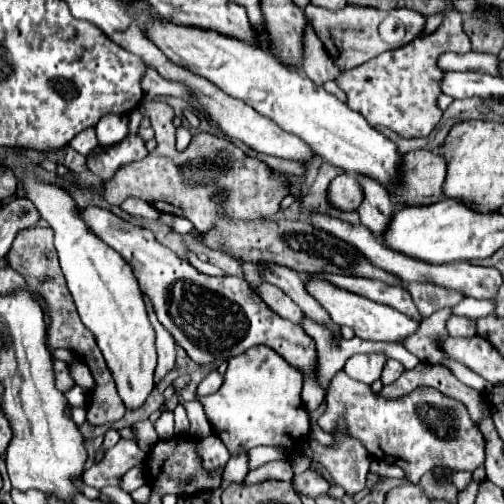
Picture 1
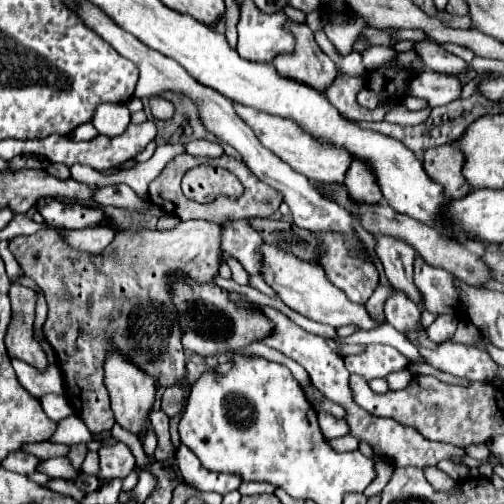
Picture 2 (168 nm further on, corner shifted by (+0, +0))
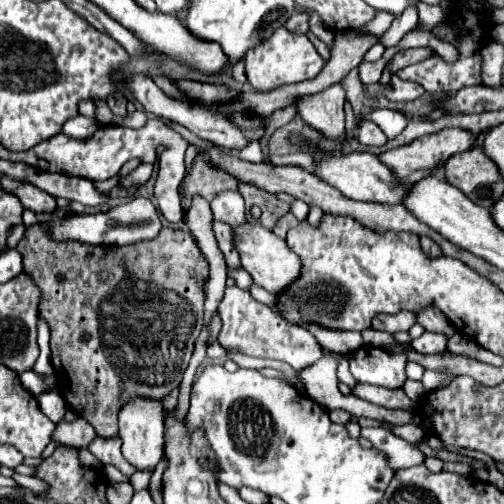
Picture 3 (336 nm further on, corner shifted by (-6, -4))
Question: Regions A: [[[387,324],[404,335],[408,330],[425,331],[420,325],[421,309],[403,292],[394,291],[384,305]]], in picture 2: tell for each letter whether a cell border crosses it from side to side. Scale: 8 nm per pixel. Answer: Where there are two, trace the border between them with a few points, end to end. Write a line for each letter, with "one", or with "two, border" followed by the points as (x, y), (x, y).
A: one

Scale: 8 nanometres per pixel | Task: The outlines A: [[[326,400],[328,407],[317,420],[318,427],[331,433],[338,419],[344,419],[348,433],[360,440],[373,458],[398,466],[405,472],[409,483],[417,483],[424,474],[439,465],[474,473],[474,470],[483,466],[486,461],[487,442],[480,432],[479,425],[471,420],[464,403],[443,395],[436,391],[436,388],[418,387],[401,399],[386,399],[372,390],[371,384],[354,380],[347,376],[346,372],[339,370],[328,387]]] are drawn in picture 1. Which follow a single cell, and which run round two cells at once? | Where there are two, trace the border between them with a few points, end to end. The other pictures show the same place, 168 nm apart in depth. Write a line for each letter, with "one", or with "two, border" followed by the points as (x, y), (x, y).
A: one

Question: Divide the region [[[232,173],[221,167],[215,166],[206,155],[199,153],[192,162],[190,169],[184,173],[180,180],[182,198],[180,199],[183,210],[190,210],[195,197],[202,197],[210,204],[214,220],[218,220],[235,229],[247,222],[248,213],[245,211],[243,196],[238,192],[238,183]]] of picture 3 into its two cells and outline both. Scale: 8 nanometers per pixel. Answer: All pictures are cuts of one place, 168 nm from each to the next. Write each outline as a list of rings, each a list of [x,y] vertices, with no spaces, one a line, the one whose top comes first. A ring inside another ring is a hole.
[[[199,153],[180,180],[181,206],[188,211],[195,197],[202,197],[209,203],[220,192],[238,191],[239,182],[232,173],[215,166],[206,155]]]
[[[238,191],[220,192],[209,202],[214,220],[218,220],[235,229],[247,222],[243,196]]]

